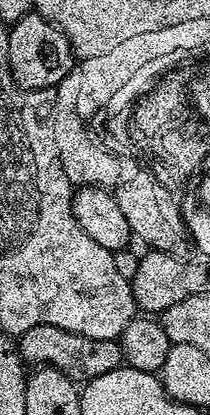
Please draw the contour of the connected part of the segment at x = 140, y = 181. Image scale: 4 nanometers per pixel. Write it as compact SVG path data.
M150 171L139 172L135 177L124 179L114 189L117 206L125 213L125 222L129 222L129 230L136 241L147 244L148 249L164 252L180 258L188 255L187 247L192 247L192 238L187 230L179 209L179 200L174 196L166 183L156 179Z

